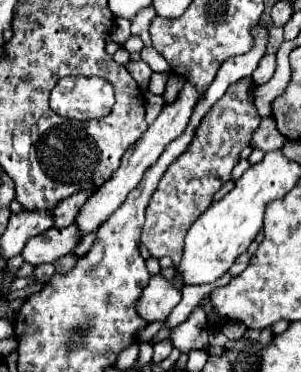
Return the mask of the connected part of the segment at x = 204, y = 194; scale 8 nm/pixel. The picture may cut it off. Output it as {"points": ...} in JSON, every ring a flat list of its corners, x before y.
{"points":[[241,78,229,86,225,96,201,120,189,148,165,170,157,190,149,200,145,226,141,232,141,242,153,258,171,256,175,266,181,262,183,238,187,230,213,202,213,194,231,178,233,166,241,160,241,150,249,146,249,140,261,122,261,116,251,102,251,88,251,78]]}

